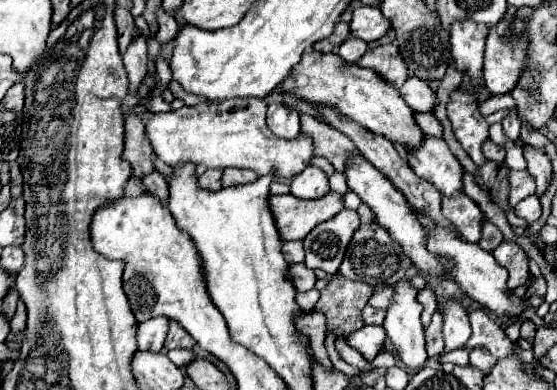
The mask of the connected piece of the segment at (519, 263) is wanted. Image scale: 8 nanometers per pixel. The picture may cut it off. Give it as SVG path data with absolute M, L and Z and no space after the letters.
M503 240L493 250L493 258L497 260L497 264L501 264L509 272L509 278L507 278L509 290L515 290L525 284L525 280L529 276L529 264L527 264L527 254L523 252L521 246L517 246L515 242Z

